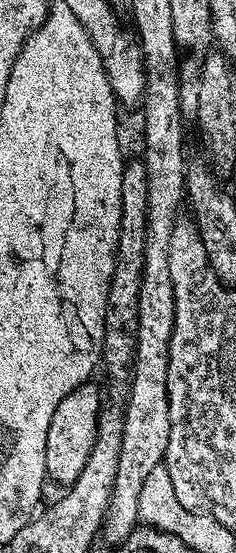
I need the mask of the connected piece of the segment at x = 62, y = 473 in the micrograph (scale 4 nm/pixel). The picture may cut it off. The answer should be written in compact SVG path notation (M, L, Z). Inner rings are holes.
M93 384L75 388L66 398L59 400L59 408L55 408L55 416L51 416L51 424L47 428L45 472L50 483L58 482L61 488L68 488L79 472L83 472L83 464L87 464L87 456L91 456L91 448L95 448L97 421L102 405L102 391L100 394Z

